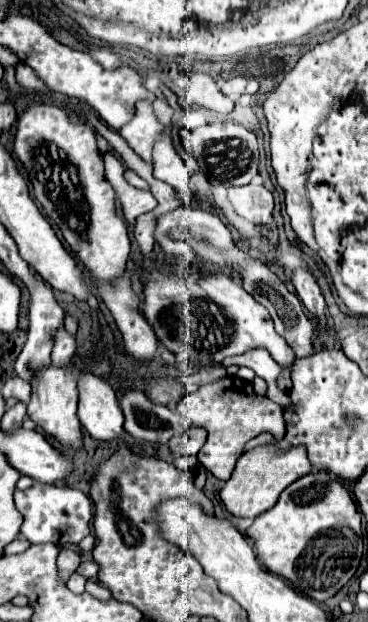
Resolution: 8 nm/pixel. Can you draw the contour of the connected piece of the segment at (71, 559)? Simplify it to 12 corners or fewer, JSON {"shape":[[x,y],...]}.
{"shape":[[69,548],[59,552],[59,576],[67,580],[81,564],[81,556]]}

